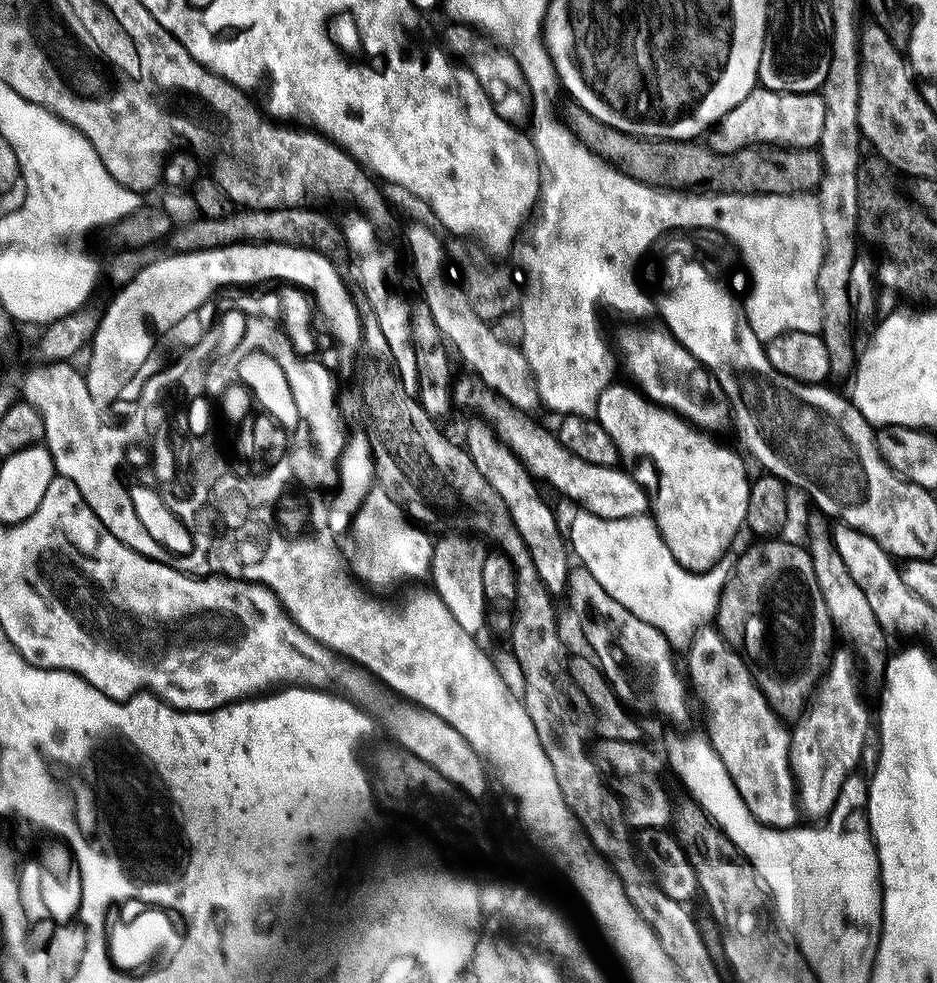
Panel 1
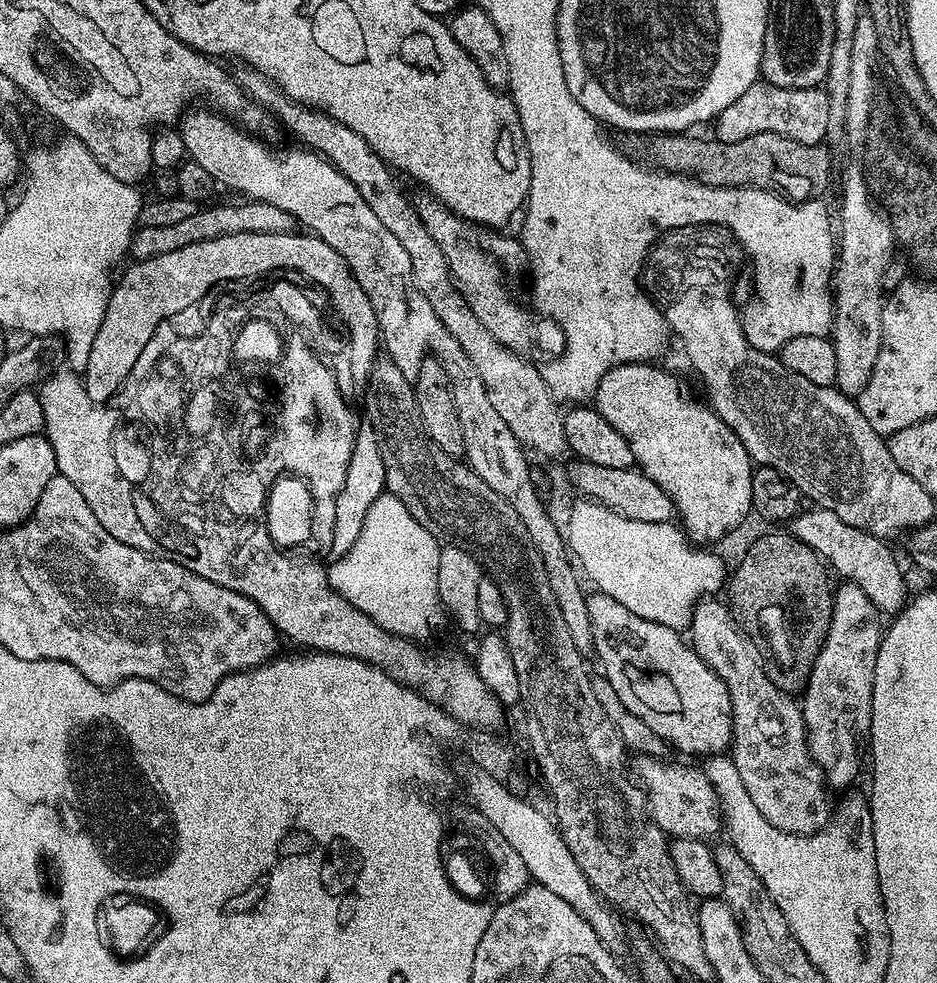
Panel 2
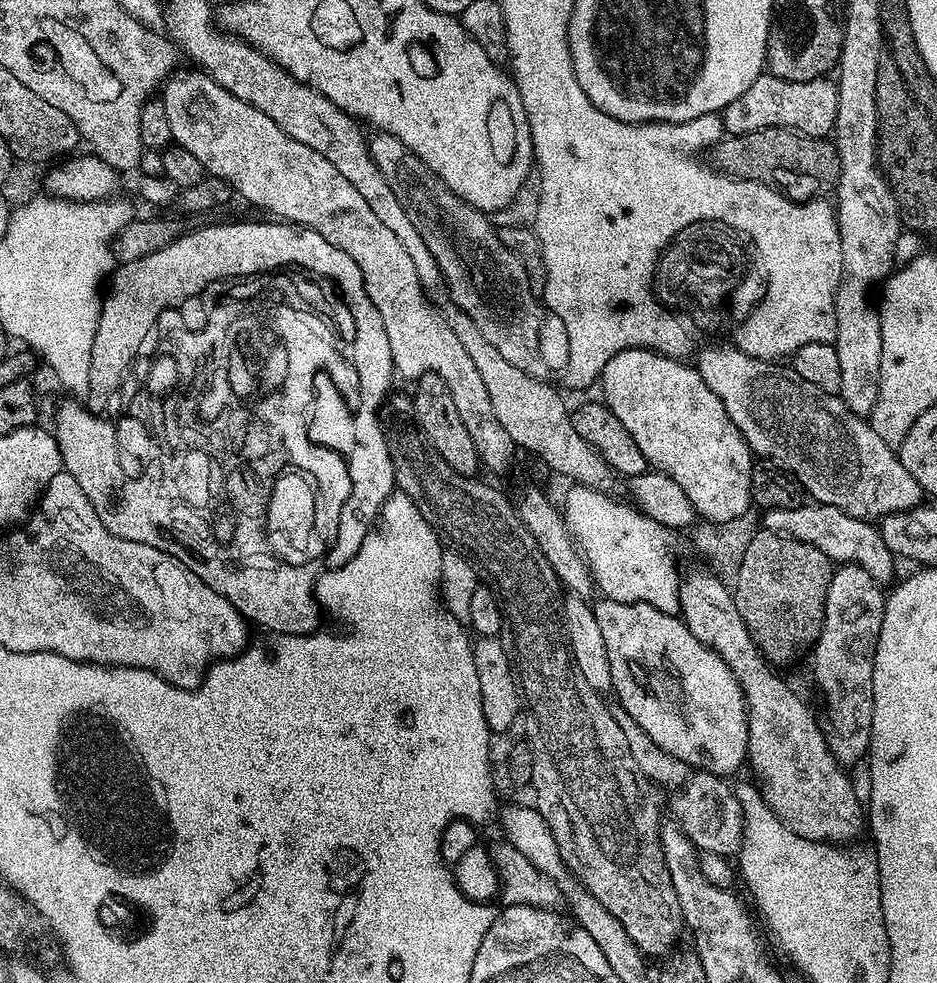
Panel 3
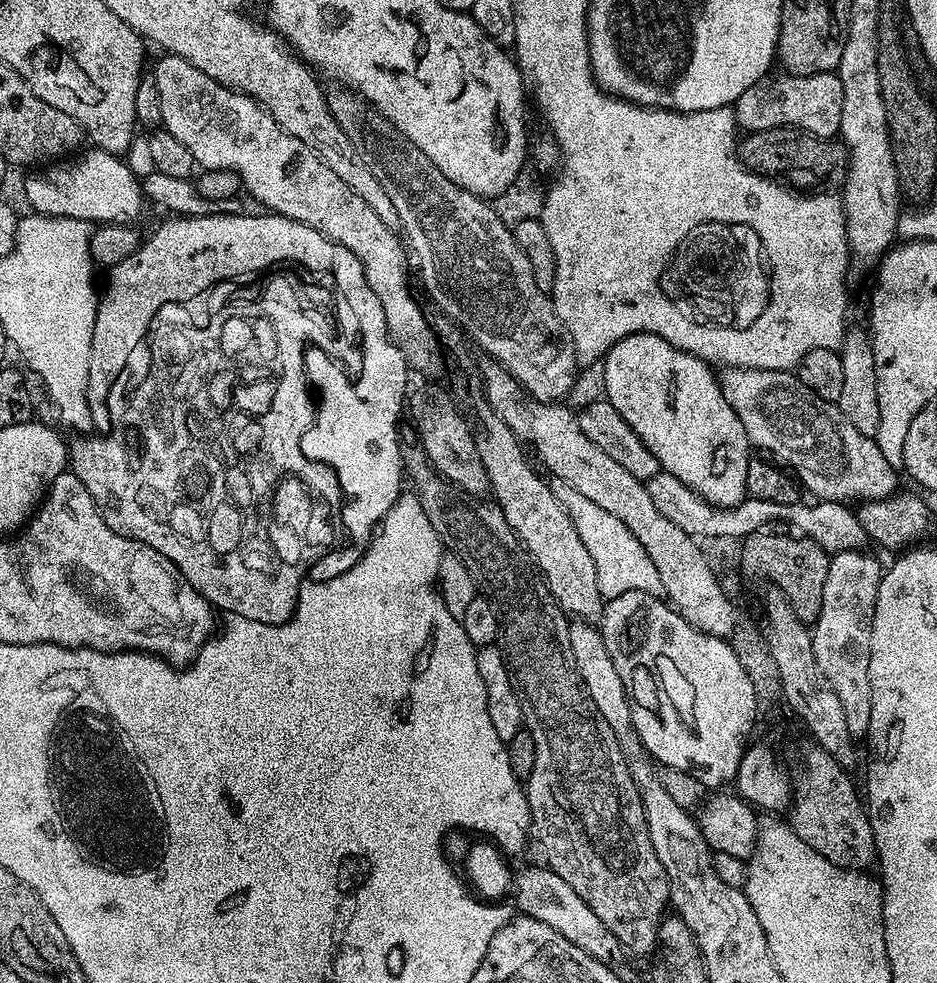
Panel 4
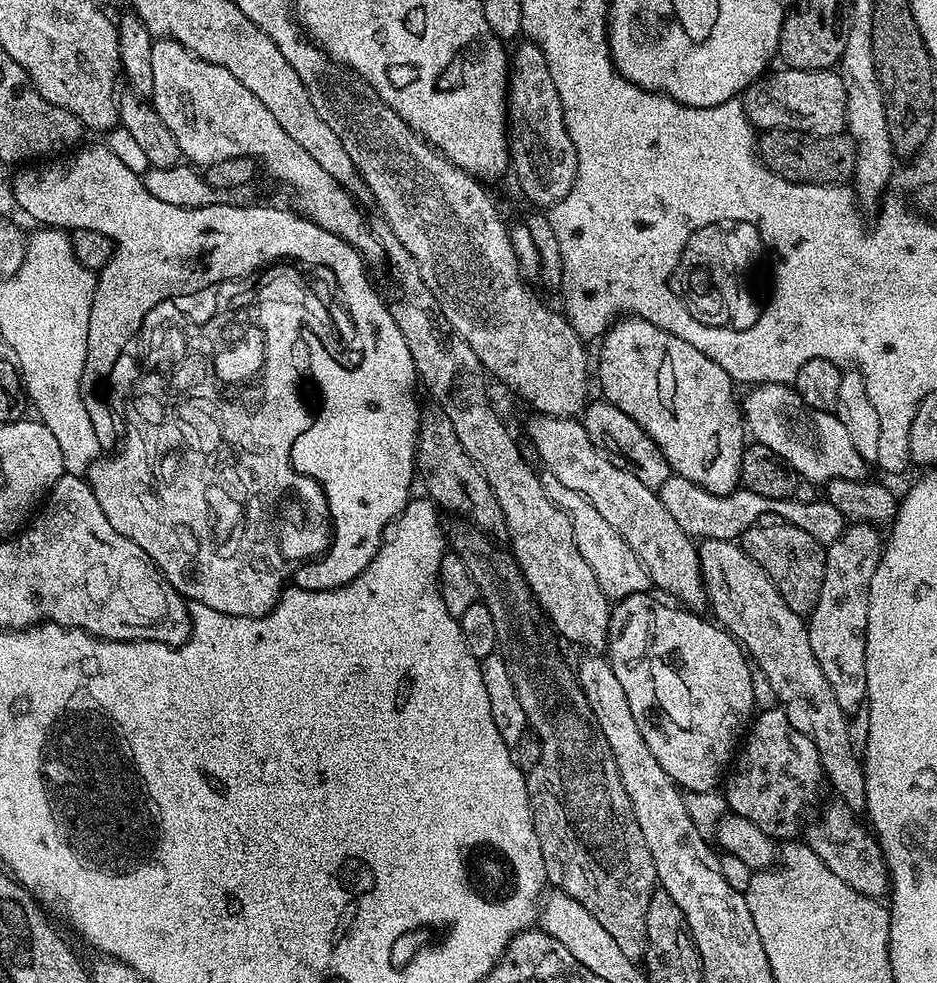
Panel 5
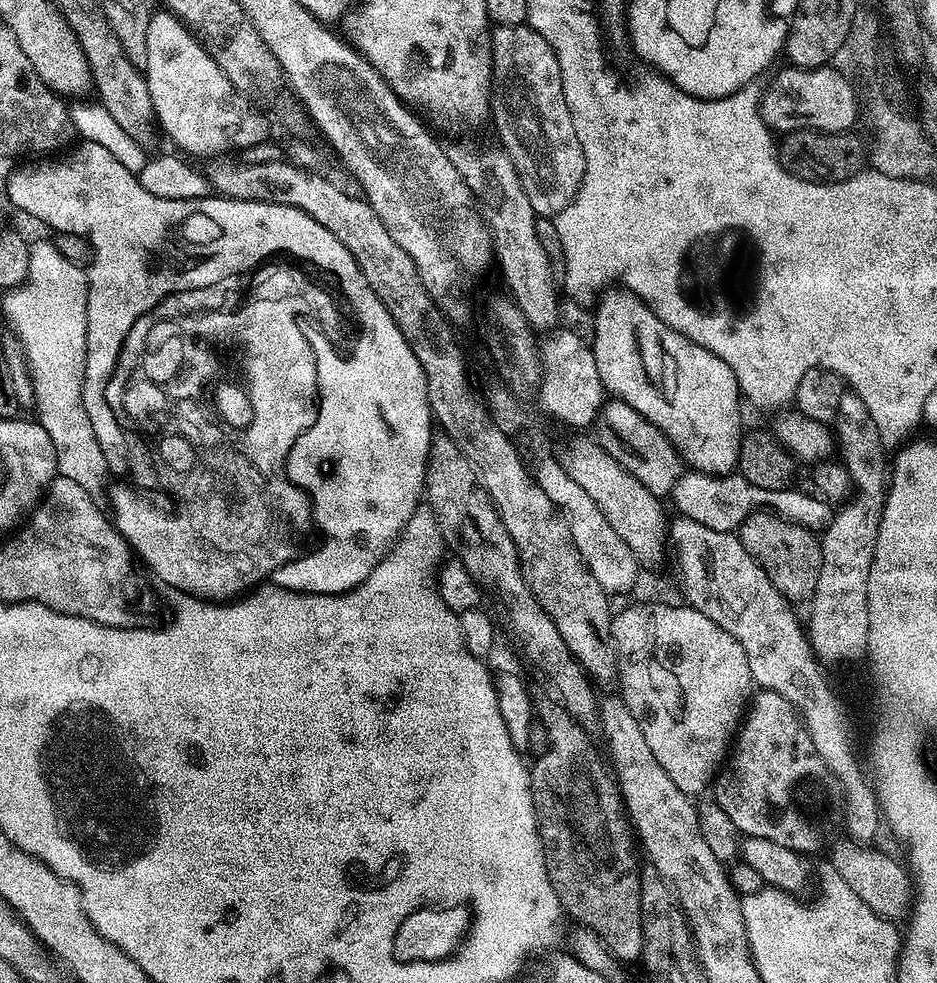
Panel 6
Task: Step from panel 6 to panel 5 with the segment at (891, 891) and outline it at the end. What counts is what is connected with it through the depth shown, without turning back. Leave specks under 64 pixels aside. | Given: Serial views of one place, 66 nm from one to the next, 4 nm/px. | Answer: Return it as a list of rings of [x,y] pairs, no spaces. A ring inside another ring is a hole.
[[[834,802],[809,826],[806,843],[818,858],[822,858],[822,862],[826,862],[826,866],[830,866],[830,870],[834,870],[834,874],[838,874],[838,878],[842,878],[842,882],[846,882],[846,886],[858,890],[863,896],[884,898],[890,892],[888,867],[880,843],[862,820],[860,825],[860,820],[861,817],[845,804]]]

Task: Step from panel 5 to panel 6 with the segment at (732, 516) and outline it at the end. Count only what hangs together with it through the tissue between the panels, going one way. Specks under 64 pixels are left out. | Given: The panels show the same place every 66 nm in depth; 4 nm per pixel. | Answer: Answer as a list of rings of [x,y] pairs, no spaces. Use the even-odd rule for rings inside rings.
[[[688,470],[678,478],[678,482],[672,488],[670,501],[672,500],[673,506],[677,508],[675,511],[679,515],[690,518],[694,522],[702,522],[702,526],[710,526],[710,530],[736,532],[746,517],[765,508],[767,511],[775,512],[784,520],[801,524],[811,532],[823,533],[832,522],[833,505],[811,491],[808,491],[809,493],[796,491],[792,488],[762,490],[746,482],[746,478],[739,474],[708,476],[705,472]]]

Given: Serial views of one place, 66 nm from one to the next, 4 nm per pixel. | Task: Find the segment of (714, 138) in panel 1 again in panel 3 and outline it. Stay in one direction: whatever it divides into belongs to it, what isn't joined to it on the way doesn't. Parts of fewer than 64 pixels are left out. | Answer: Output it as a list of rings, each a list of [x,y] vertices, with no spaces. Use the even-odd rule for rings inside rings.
[[[762,74],[722,113],[724,131],[730,136],[750,134],[767,128],[792,128],[807,136],[827,137],[838,118],[838,90],[831,79],[790,82],[771,74]]]

